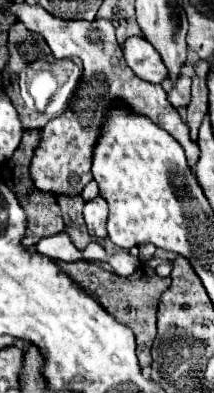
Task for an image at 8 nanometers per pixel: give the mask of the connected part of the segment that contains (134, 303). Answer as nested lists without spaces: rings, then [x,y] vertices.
[[[54,260],[54,264],[72,280],[76,282],[80,288],[84,288],[88,294],[92,294],[94,298],[98,298],[98,302],[104,306],[104,310],[116,318],[118,322],[126,324],[134,336],[136,336],[136,354],[138,354],[138,362],[140,368],[150,366],[152,358],[150,358],[150,348],[152,342],[156,338],[156,312],[158,312],[158,302],[160,302],[160,294],[164,290],[168,290],[170,286],[170,278],[160,278],[152,272],[152,268],[142,266],[138,268],[134,274],[122,278],[116,276],[114,272],[106,272],[102,270],[98,264],[92,262],[62,262],[62,260]]]

